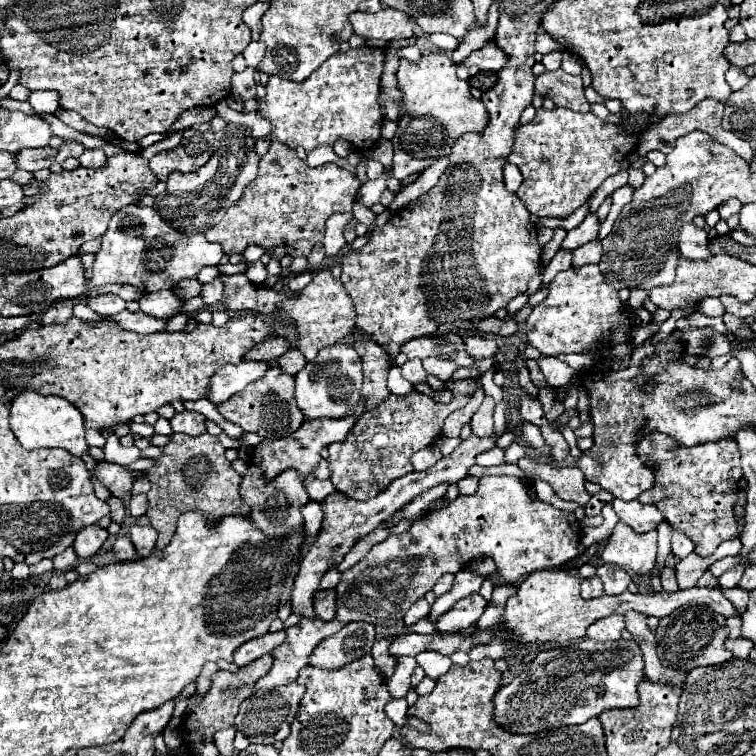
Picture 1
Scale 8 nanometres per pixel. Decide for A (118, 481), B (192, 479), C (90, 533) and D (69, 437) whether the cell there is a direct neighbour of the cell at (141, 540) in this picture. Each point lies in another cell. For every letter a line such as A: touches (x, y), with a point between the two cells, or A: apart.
A: apart
B: touches (156, 536)
C: apart
D: apart

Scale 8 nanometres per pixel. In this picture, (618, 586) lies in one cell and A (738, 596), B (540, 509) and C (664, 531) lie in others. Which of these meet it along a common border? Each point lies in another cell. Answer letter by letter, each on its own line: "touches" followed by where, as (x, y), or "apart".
A: apart
B: apart
C: apart

